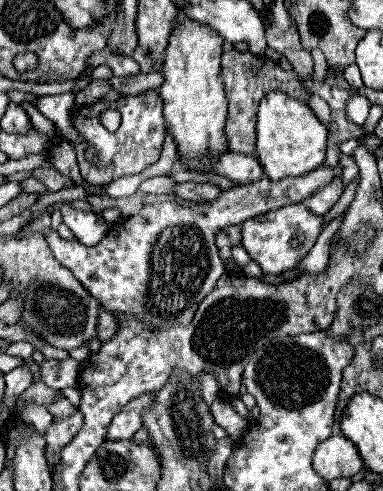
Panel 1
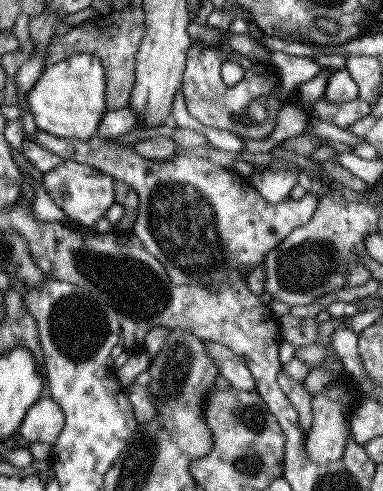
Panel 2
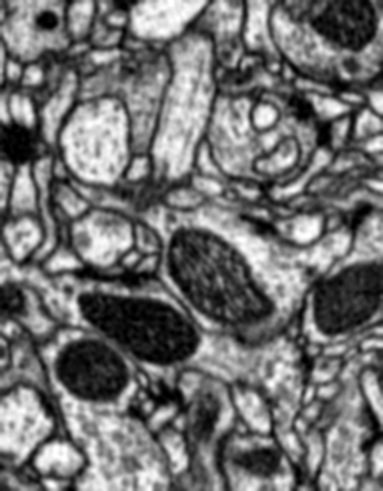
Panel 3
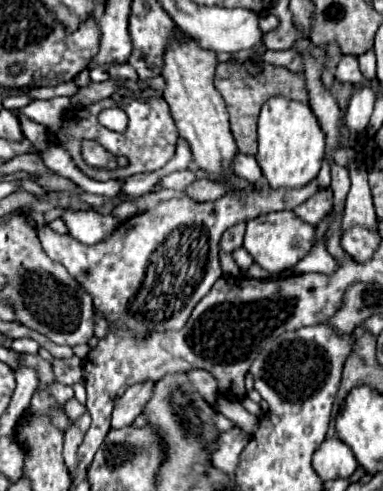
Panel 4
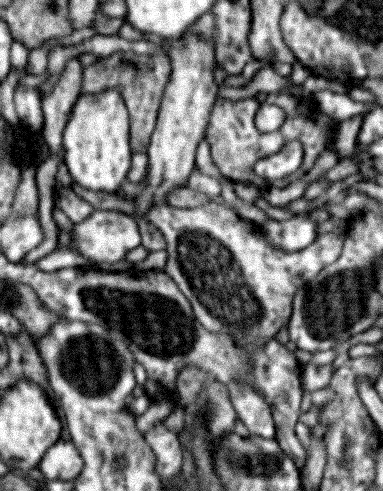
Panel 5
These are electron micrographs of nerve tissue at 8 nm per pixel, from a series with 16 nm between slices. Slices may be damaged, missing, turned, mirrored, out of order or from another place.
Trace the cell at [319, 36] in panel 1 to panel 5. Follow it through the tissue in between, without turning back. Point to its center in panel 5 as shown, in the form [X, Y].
[39, 8]

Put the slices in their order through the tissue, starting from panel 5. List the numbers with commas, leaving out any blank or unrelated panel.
5, 3, 4, 2, 1

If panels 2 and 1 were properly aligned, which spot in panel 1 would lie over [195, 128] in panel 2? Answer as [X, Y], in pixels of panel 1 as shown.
[150, 175]

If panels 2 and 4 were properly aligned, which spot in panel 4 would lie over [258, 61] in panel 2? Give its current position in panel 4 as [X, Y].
[82, 107]

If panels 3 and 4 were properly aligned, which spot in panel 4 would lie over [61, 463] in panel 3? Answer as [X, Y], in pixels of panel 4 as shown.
[331, 465]

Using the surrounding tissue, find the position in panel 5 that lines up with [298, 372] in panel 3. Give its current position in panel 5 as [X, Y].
[294, 376]

